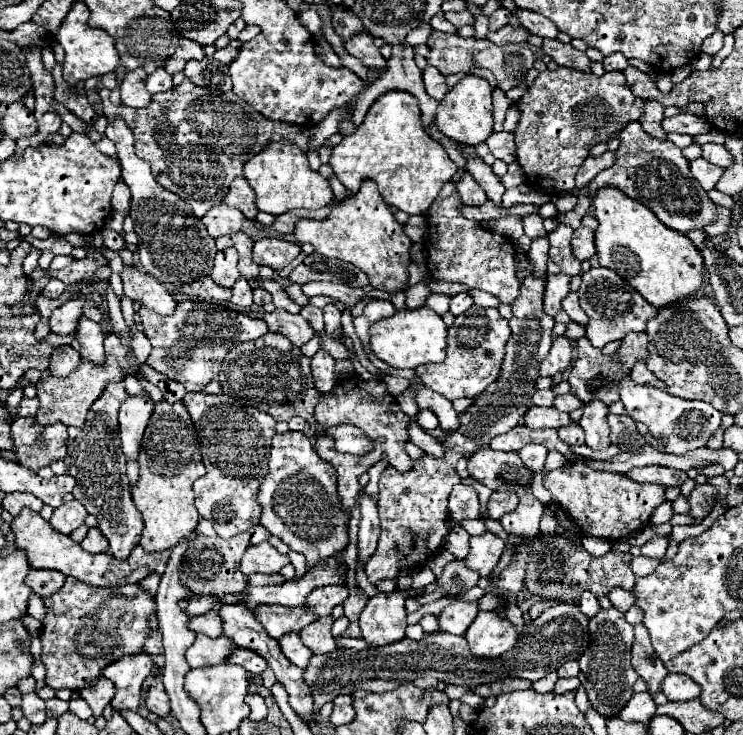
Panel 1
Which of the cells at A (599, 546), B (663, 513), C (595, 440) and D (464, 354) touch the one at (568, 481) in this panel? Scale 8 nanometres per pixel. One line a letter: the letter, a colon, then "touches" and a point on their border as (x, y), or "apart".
A: touches (597, 537)
B: touches (654, 510)
C: apart
D: apart

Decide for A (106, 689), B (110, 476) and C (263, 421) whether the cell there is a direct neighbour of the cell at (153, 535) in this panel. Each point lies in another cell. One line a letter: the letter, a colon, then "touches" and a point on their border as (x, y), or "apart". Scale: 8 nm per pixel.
A: apart
B: touches (140, 513)
C: touches (200, 455)

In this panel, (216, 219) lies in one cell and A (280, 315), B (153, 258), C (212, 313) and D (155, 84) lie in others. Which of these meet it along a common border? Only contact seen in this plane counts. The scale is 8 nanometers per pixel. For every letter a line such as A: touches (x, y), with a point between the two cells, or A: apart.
A: apart
B: touches (206, 229)
C: apart
D: apart

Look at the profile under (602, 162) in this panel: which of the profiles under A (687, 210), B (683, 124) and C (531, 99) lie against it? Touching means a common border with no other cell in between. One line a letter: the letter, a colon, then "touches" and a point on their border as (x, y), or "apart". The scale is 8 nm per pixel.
A: touches (603, 169)
B: apart
C: touches (576, 173)

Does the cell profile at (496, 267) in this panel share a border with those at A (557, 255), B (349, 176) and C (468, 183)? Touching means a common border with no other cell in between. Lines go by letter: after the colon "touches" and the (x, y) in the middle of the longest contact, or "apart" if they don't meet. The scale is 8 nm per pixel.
A: apart
B: touches (436, 197)
C: touches (458, 193)

